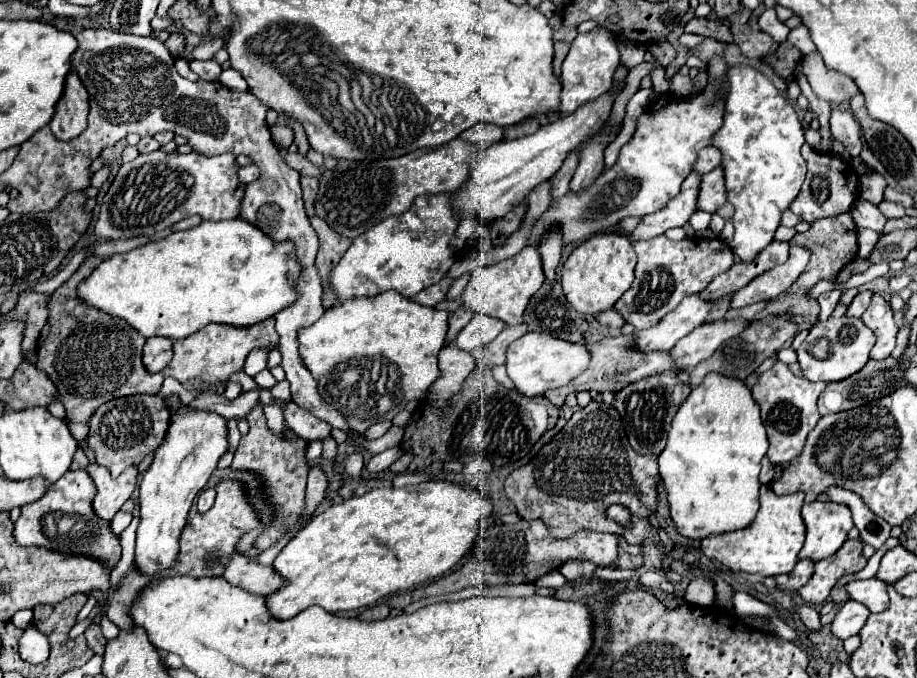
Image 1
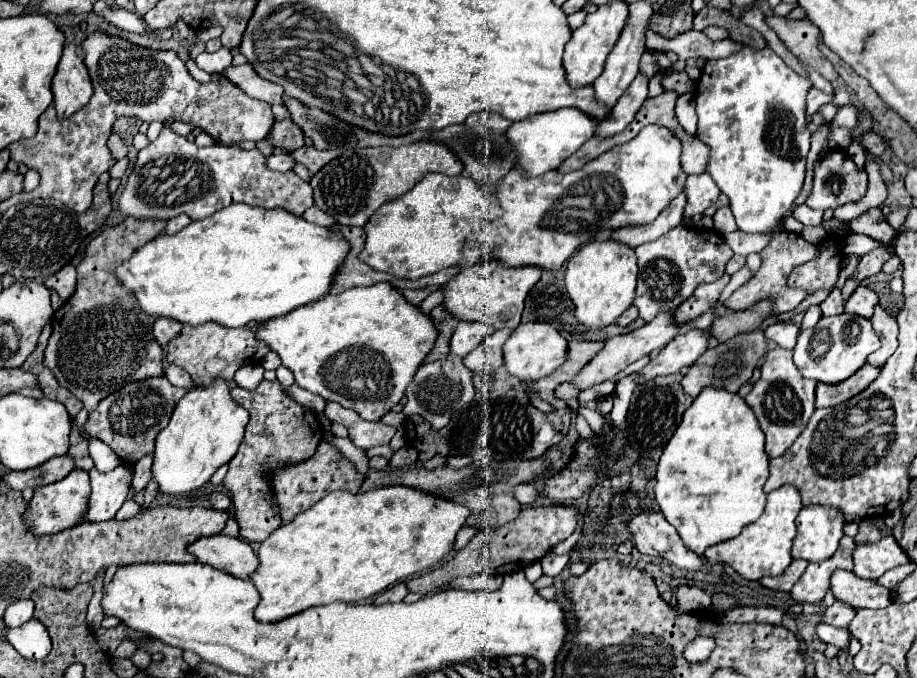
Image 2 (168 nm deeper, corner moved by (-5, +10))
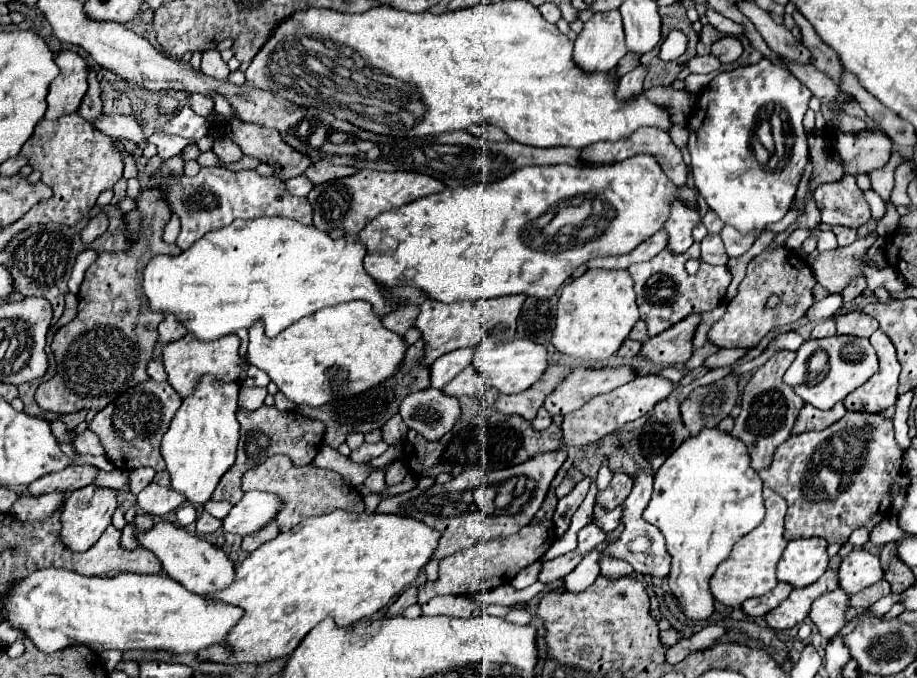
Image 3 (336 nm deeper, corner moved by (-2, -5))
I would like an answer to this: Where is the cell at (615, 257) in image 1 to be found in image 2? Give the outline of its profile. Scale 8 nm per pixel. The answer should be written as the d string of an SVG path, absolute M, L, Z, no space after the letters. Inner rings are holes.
M594 240L584 244L566 264L566 290L576 306L576 318L588 328L604 328L616 322L616 318L632 304L636 290L636 254L618 240Z

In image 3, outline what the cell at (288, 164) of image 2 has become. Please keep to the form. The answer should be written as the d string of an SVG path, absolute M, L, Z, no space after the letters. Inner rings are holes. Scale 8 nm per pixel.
M305 175L289 179L289 181L285 181L285 185L287 185L287 191L291 191L293 195L299 195L299 197L305 197L313 187L313 183Z

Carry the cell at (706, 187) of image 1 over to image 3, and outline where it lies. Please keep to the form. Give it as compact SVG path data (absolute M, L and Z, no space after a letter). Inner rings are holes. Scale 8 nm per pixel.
M673 203L669 219L663 225L663 229L667 231L667 249L675 255L685 253L693 243L691 231L697 223L701 223L699 211L685 211L681 203Z

